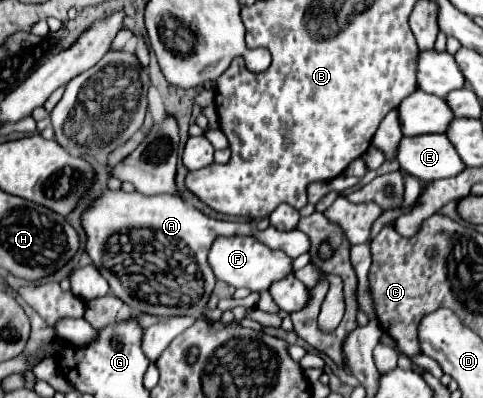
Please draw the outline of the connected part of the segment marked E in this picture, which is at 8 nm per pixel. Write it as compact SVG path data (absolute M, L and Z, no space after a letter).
M445 134L401 138L397 160L403 170L425 182L453 178L467 168Z

